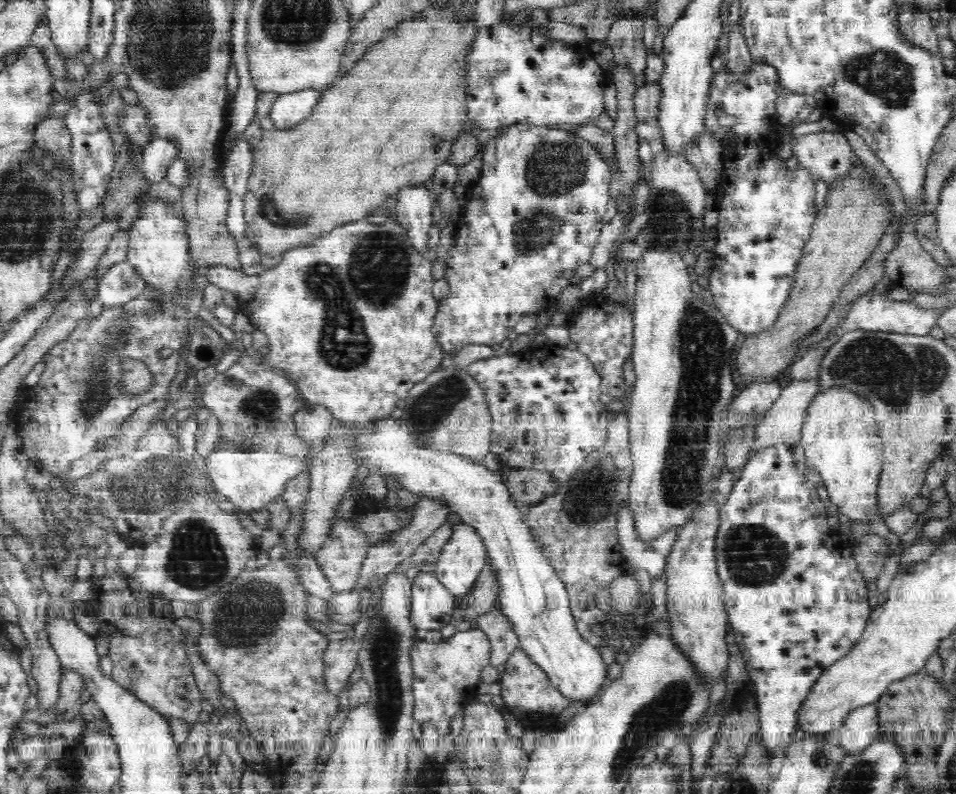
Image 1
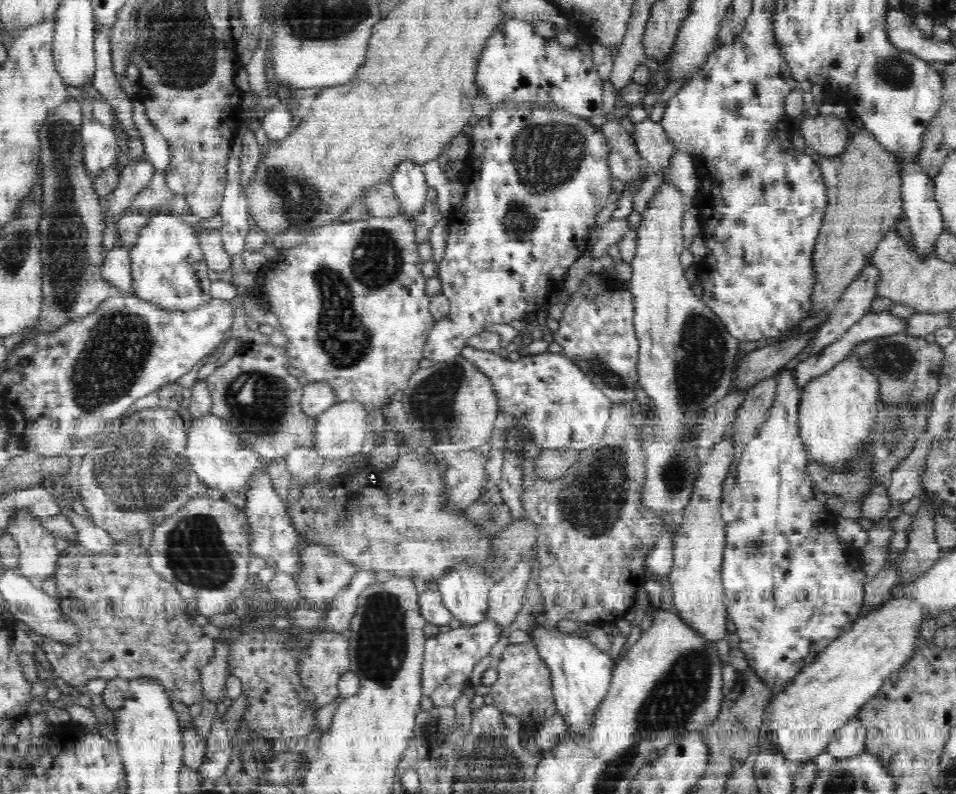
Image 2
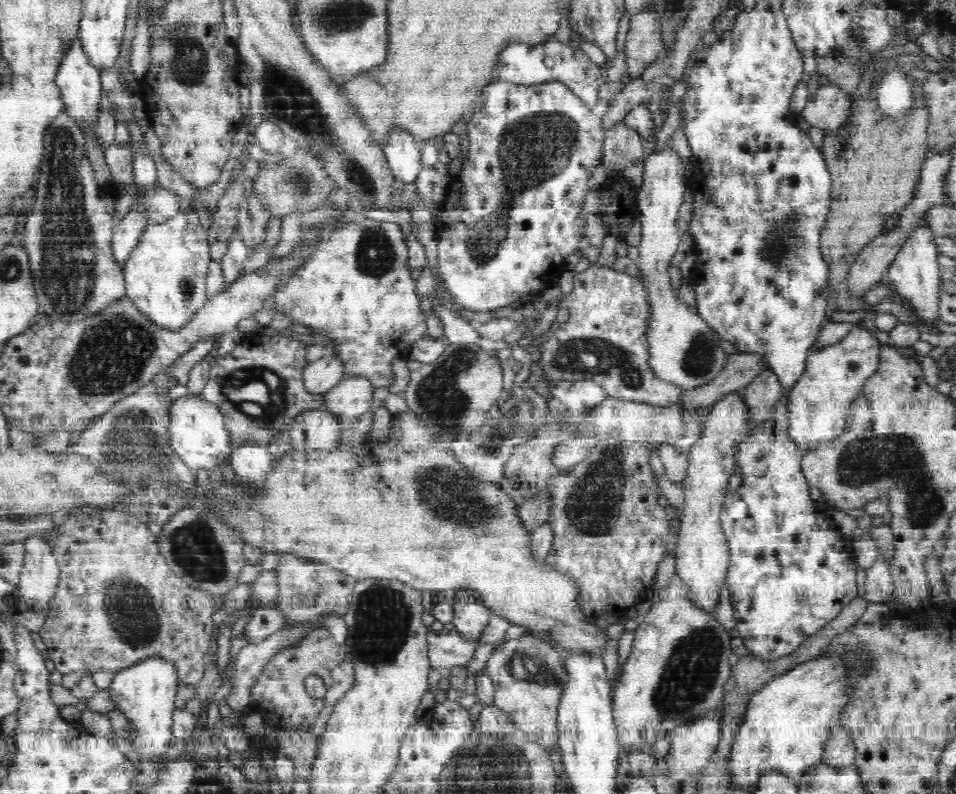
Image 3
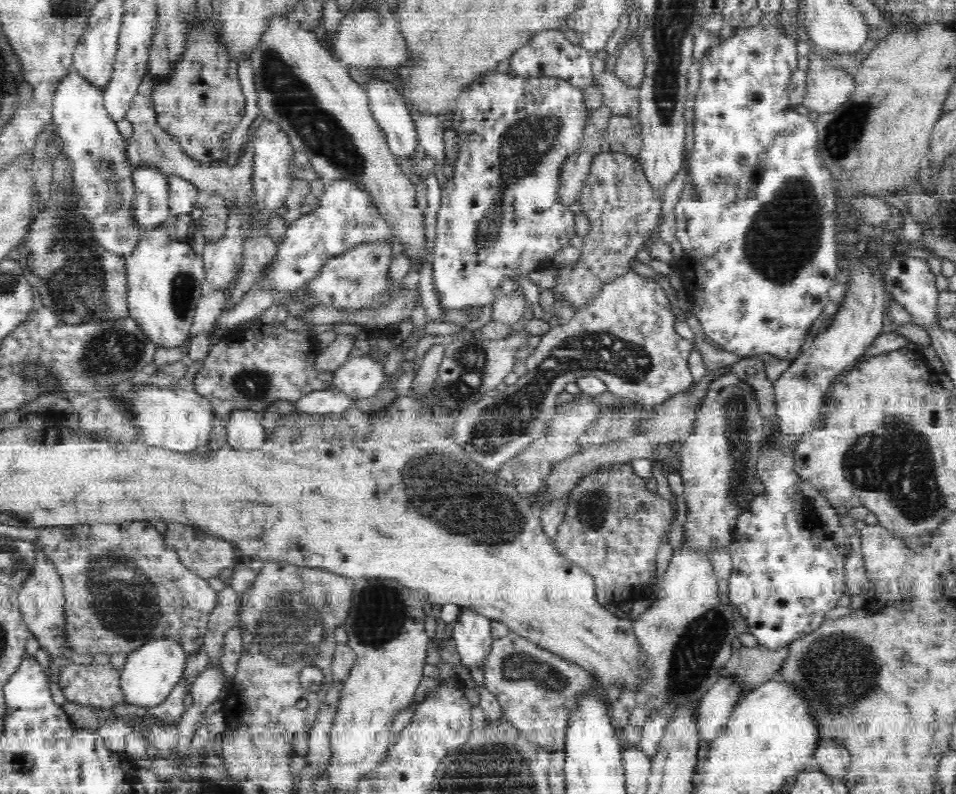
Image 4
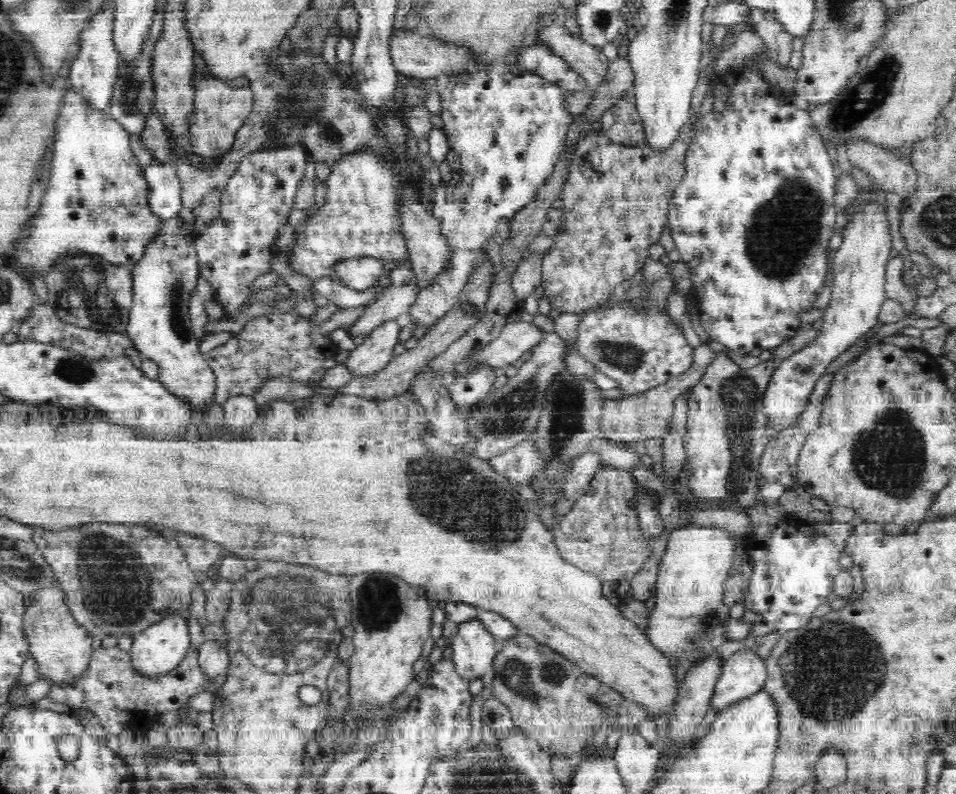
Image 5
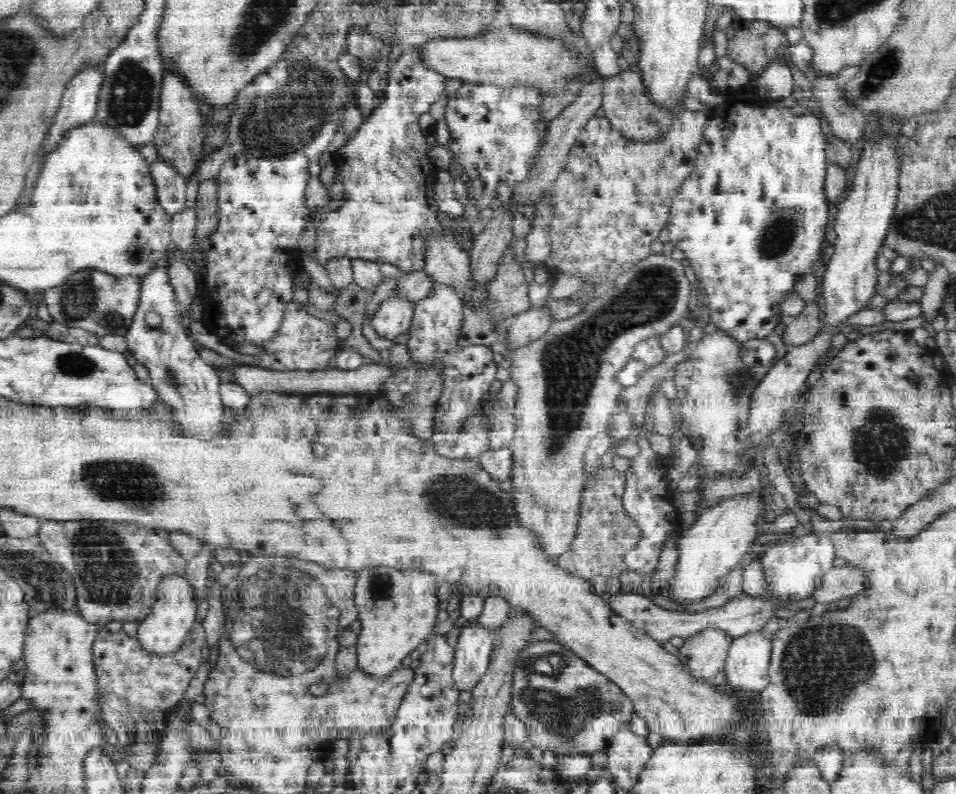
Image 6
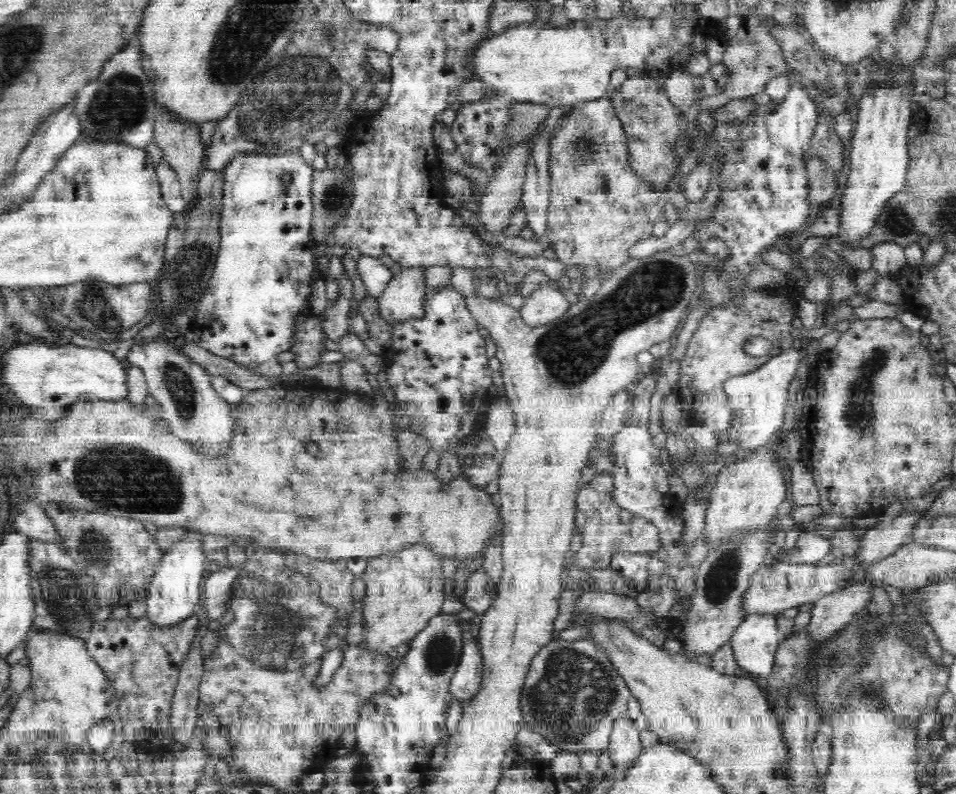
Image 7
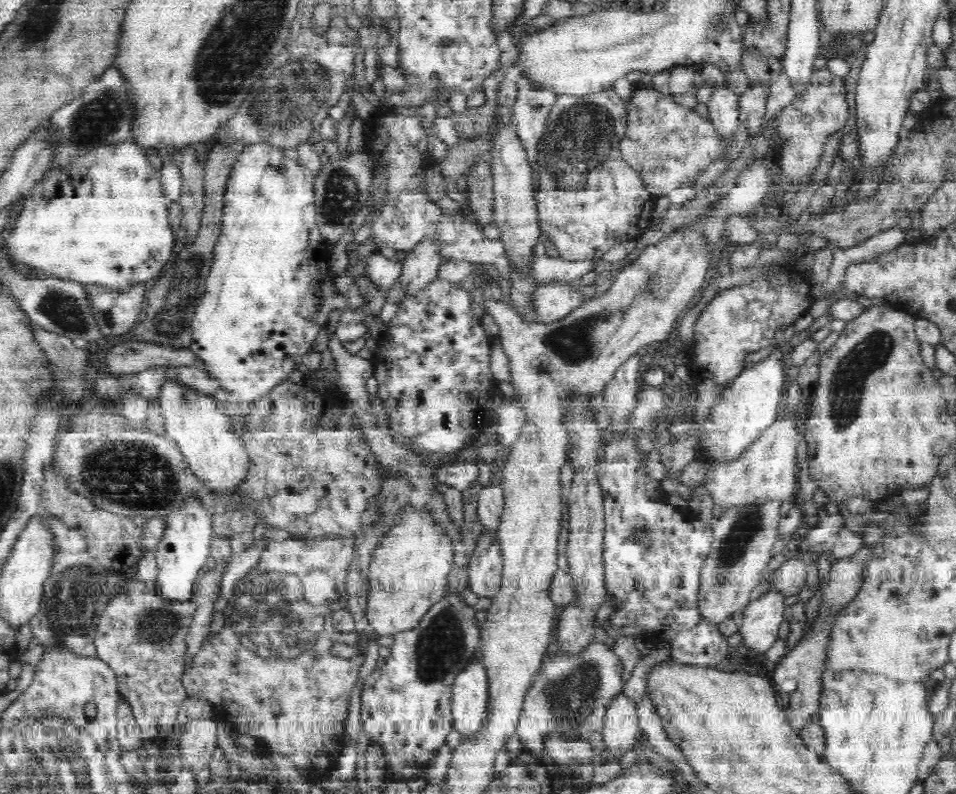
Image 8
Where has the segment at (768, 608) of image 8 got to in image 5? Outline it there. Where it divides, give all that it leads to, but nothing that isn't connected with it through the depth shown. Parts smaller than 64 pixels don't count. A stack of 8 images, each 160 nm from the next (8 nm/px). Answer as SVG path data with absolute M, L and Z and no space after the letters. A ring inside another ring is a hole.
M740 650L724 662L709 704L718 715L730 704L764 689L766 677L766 661L751 650Z

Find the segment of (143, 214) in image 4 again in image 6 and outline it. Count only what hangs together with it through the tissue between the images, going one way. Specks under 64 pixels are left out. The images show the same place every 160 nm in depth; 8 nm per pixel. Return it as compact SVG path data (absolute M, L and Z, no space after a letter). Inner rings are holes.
M161 159L151 164L150 170L156 185L157 200L162 208L171 215L186 209L186 182L180 173L171 164Z

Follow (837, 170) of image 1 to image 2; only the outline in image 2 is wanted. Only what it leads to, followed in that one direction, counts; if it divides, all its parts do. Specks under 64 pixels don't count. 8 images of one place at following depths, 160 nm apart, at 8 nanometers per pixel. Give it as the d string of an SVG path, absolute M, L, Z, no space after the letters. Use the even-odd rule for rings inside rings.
M816 118L804 120L799 130L807 149L826 157L836 157L847 148L849 129L838 118Z

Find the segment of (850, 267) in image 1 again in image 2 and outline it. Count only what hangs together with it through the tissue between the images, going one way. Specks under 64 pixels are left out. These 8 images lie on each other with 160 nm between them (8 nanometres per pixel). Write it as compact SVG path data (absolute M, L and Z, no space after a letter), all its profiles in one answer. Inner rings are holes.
M855 120L847 137L847 148L836 157L822 156L819 169L828 191L828 208L822 219L813 252L816 286L813 316L838 301L862 268L871 264L877 244L903 213L901 196L902 159L886 150L865 124Z

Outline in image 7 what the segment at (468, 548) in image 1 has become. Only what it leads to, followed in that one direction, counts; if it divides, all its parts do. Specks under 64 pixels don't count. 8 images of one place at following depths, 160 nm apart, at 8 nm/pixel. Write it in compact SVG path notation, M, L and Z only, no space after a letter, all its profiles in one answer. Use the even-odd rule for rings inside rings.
M465 638L465 647L462 649L461 662L458 663L452 675L450 692L452 698L462 702L471 701L477 693L483 679L483 660L479 644L472 638Z

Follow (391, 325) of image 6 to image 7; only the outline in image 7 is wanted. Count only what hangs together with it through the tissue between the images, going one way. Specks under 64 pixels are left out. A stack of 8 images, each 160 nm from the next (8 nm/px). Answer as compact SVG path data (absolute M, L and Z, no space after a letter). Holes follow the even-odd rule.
M426 266L404 268L378 298L380 316L391 325L394 321L422 316L425 307Z

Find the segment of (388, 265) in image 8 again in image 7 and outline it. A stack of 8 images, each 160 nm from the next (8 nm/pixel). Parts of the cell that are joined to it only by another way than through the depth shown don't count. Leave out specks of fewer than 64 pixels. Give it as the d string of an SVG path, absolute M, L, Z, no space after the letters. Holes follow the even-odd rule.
M361 255L357 261L357 270L366 287L368 296L379 298L393 280L390 268L386 267L378 258Z

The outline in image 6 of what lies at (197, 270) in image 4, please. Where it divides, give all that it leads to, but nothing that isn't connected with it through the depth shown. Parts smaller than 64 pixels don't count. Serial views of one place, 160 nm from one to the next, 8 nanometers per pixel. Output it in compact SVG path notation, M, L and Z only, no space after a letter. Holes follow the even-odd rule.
M170 244L166 254L162 257L153 272L140 278L142 282L141 300L131 326L125 338L127 340L127 354L132 361L146 367L150 375L150 384L164 405L174 406L174 420L184 428L185 432L208 432L208 434L190 434L191 437L207 441L224 438L220 432L222 428L222 402L220 377L215 368L212 368L200 357L199 346L191 337L189 329L182 325L181 306L176 300L176 291L168 275L168 256L174 244Z

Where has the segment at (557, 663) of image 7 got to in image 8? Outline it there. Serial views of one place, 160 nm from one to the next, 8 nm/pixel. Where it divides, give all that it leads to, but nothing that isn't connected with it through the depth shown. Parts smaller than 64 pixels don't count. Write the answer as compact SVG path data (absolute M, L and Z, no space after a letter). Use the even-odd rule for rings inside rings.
M600 642L577 658L565 658L562 654L546 655L541 668L540 678L530 688L528 698L522 702L515 730L524 750L539 757L546 732L557 730L567 736L587 736L590 730L600 730L608 702L624 687L621 679L624 670L622 660Z

